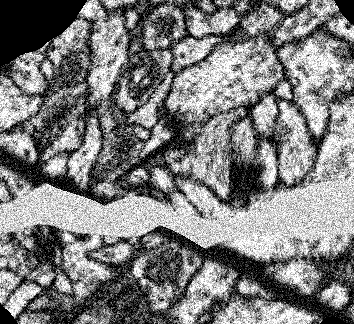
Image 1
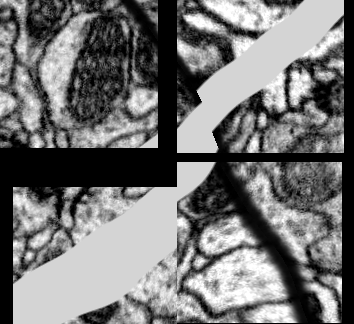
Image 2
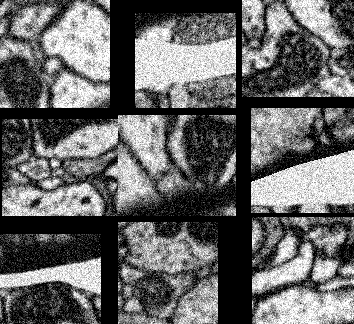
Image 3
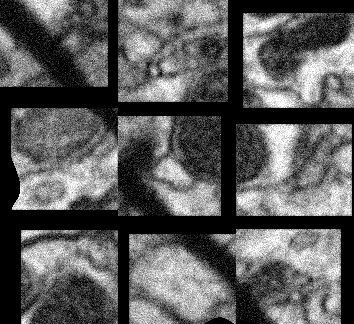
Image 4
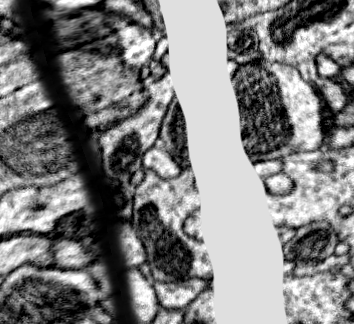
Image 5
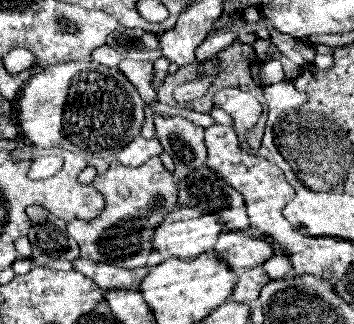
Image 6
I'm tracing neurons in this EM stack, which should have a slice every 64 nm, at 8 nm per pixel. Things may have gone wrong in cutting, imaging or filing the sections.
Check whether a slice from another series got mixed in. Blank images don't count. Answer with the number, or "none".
1

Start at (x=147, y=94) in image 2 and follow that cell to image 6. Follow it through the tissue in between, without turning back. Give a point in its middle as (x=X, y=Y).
(x=140, y=149)

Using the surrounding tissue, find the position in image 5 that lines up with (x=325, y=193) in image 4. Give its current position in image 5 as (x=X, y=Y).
(x=353, y=164)

